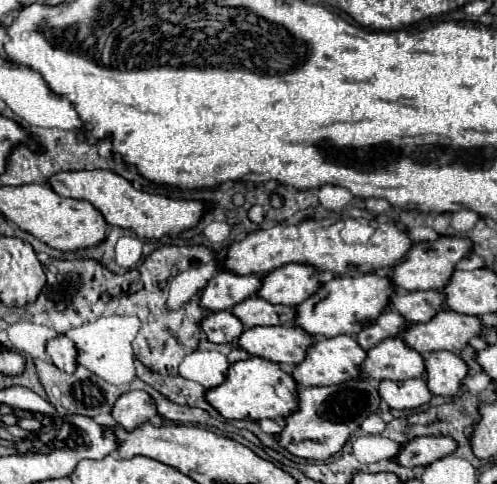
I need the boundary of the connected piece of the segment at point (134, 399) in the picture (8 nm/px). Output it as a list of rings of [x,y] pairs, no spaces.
[[[133,390],[133,392],[125,392],[117,398],[111,416],[125,430],[133,430],[139,424],[149,422],[153,416],[157,416],[157,410],[147,392]]]

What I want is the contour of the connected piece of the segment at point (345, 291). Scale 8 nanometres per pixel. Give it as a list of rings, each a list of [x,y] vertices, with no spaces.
[[[375,274],[365,276],[337,276],[317,288],[305,302],[295,306],[293,326],[305,330],[311,336],[333,338],[337,334],[355,336],[369,320],[375,320],[389,304],[389,280]]]

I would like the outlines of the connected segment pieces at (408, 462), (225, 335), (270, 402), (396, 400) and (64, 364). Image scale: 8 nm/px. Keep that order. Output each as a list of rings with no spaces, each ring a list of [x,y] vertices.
[[[421,436],[401,446],[395,456],[395,462],[401,466],[425,466],[451,454],[455,448],[457,444],[453,444],[449,436]]]
[[[229,310],[207,314],[207,316],[199,322],[199,326],[201,326],[201,330],[205,332],[207,340],[209,340],[209,342],[215,342],[215,344],[233,342],[233,340],[237,340],[237,336],[245,330],[245,326],[243,326]]]
[[[247,358],[239,360],[229,366],[229,372],[225,376],[225,382],[207,390],[205,400],[223,416],[223,418],[235,418],[235,420],[263,420],[263,418],[283,418],[289,416],[289,412],[297,410],[297,400],[281,400],[275,394],[275,388],[283,384],[291,394],[295,394],[295,382],[293,378],[283,372],[275,362],[263,360],[263,358]]]
[[[413,378],[413,380],[403,380],[403,382],[381,380],[379,396],[383,402],[389,404],[389,408],[413,410],[427,404],[431,398],[431,392],[423,378]]]
[[[65,334],[55,336],[47,342],[47,354],[49,354],[51,362],[63,372],[73,372],[77,366],[77,362],[75,362],[77,350],[73,348],[73,342]]]

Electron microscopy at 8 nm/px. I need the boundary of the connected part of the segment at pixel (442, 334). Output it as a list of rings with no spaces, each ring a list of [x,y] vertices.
[[[441,310],[429,322],[407,326],[401,338],[409,348],[417,350],[419,354],[429,354],[435,350],[459,352],[463,346],[467,346],[469,338],[479,334],[481,324],[477,316]]]

